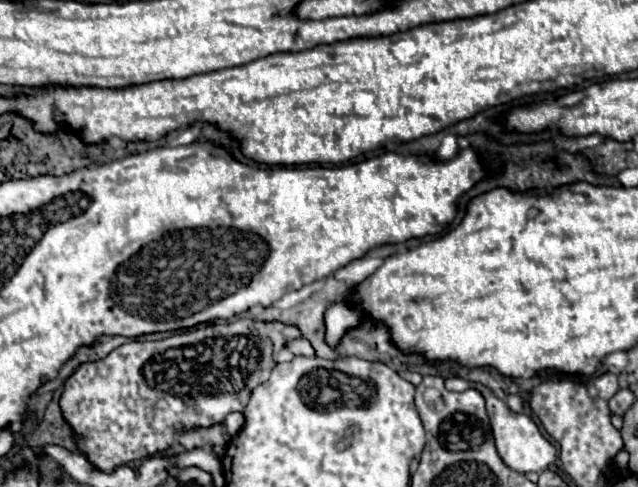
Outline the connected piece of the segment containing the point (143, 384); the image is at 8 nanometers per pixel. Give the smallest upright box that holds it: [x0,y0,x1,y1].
[60,319,302,471]

